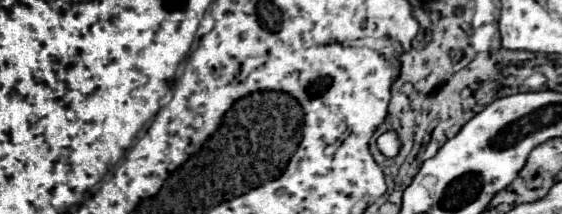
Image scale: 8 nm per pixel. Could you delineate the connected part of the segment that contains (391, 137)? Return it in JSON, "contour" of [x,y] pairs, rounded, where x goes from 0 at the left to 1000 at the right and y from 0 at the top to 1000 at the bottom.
{"contour":[[[696,607],[681,617],[681,626],[671,645],[671,692],[674,692],[674,710],[678,710],[681,729],[703,738],[703,729],[710,720],[710,701],[714,701],[714,654],[710,654],[706,617],[696,617]]]}

